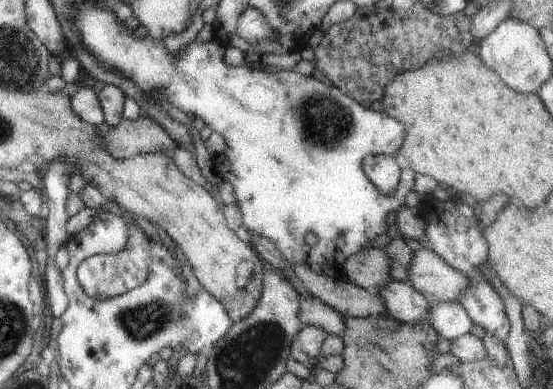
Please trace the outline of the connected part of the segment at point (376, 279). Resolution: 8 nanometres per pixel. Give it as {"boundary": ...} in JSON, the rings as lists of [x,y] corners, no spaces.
{"boundary":[[[364,248],[340,265],[342,279],[366,290],[376,291],[388,283],[388,255],[382,249]]]}

